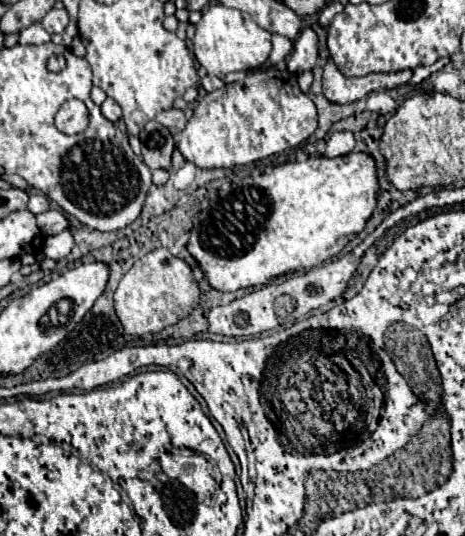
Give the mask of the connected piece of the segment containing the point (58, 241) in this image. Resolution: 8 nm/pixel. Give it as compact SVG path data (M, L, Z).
M65 229L65 231L61 231L61 233L53 235L53 237L47 237L43 251L45 251L45 255L49 259L59 261L59 259L67 257L71 253L71 249L73 249L73 235L71 235L71 231Z

